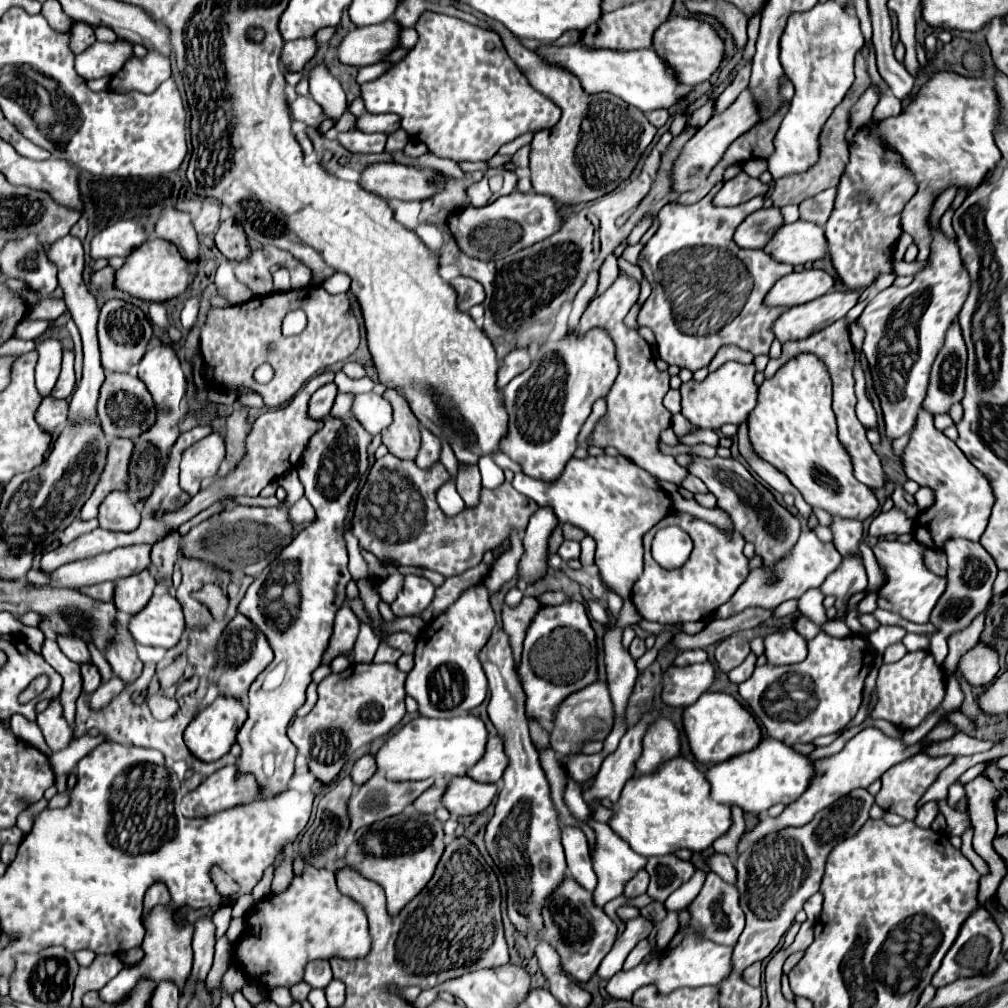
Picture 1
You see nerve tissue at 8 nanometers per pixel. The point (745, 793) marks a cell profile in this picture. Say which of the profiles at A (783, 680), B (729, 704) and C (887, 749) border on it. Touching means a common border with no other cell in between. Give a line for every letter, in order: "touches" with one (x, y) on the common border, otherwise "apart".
A: touches (779, 740)
B: touches (736, 755)
C: touches (808, 786)

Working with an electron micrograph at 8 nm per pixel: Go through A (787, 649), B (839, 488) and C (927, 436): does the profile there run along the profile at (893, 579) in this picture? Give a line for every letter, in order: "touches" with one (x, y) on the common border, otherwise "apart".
A: apart
B: apart
C: touches (919, 543)

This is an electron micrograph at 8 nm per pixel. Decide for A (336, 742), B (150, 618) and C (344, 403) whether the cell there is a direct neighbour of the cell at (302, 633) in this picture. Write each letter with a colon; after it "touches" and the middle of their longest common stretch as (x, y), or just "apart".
A: touches (288, 736)
B: apart
C: touches (338, 417)

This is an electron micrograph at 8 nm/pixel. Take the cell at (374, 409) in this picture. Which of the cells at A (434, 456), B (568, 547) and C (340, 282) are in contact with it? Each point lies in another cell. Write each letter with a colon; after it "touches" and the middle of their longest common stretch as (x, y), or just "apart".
A: apart
B: apart
C: apart

